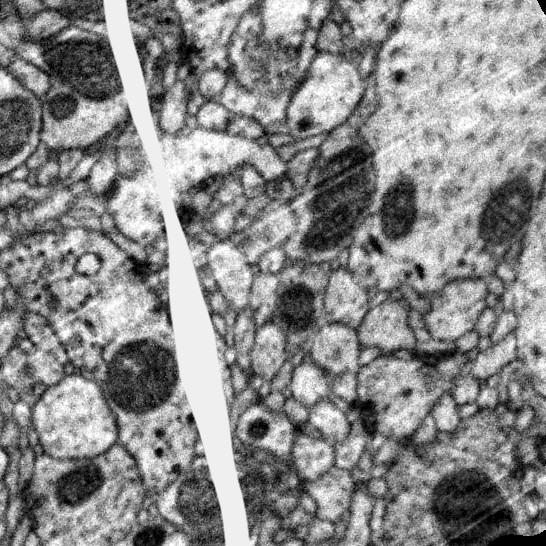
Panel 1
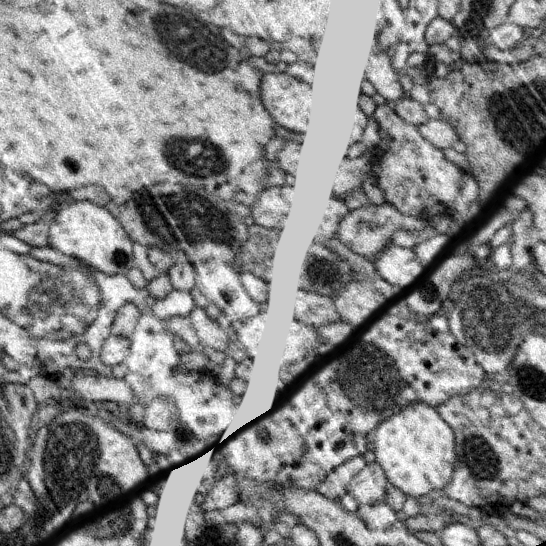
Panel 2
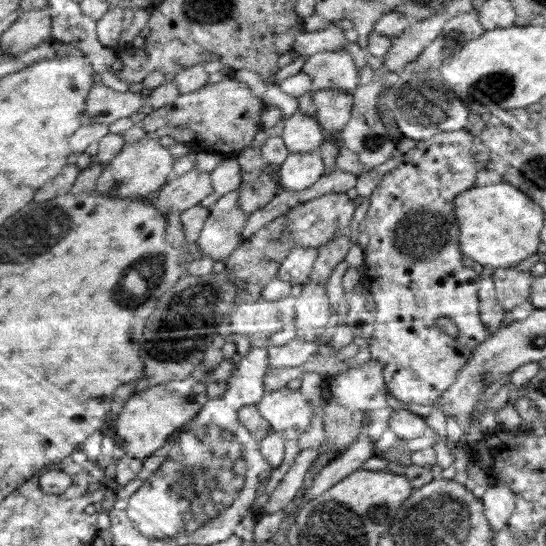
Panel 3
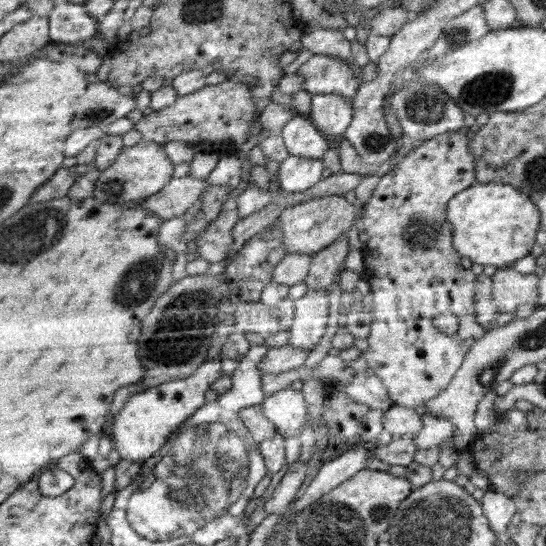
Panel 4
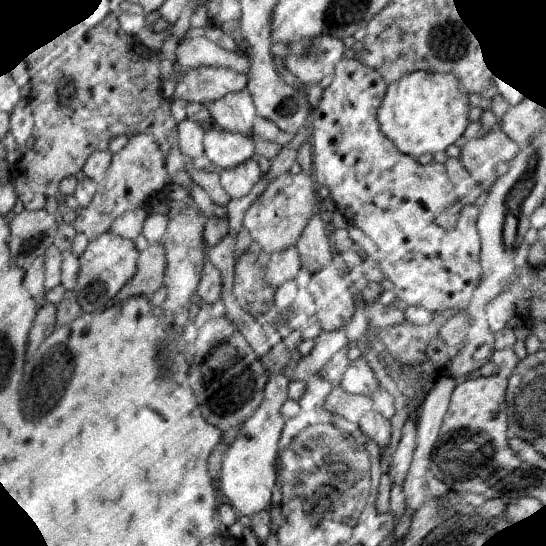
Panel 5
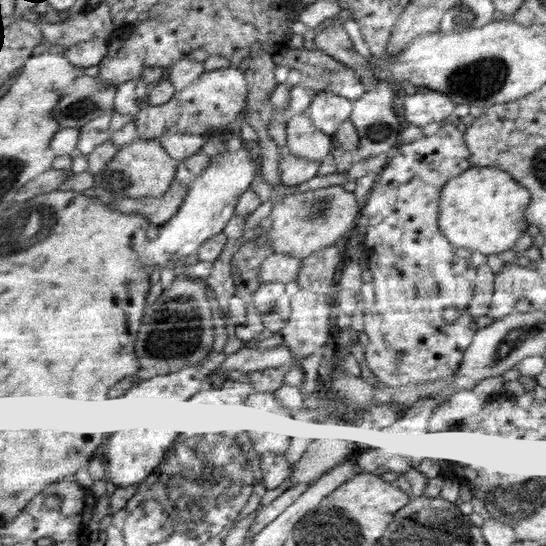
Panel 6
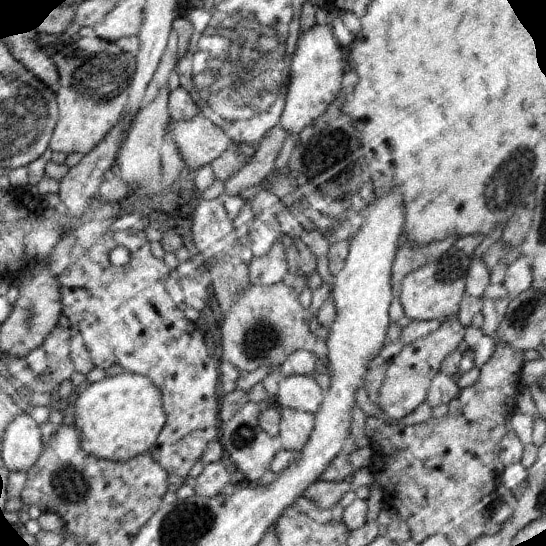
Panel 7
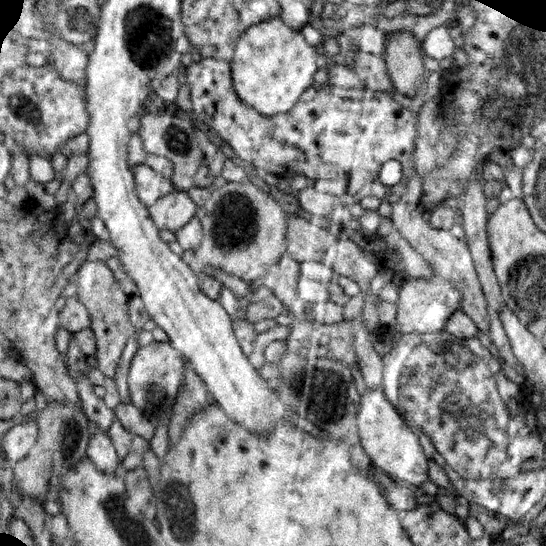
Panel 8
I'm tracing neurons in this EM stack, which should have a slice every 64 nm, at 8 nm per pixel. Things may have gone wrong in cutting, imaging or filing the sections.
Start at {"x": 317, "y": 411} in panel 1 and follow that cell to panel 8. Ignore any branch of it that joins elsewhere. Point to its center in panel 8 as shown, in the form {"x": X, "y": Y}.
{"x": 171, "y": 212}

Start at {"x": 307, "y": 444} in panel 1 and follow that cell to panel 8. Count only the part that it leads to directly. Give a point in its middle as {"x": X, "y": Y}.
{"x": 151, "y": 184}

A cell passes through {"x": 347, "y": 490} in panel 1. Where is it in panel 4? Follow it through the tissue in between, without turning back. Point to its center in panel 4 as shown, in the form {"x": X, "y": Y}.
{"x": 323, "y": 75}

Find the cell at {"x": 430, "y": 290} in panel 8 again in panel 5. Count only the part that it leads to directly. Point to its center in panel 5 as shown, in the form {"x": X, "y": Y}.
{"x": 353, "y": 407}

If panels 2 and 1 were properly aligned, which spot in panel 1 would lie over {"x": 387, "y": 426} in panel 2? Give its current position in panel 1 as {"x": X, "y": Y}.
{"x": 98, "y": 391}

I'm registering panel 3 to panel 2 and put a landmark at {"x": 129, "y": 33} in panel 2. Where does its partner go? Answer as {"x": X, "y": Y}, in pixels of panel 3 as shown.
{"x": 3, "y": 281}

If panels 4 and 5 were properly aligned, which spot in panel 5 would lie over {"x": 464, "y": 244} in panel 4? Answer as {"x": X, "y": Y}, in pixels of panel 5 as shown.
{"x": 416, "y": 143}

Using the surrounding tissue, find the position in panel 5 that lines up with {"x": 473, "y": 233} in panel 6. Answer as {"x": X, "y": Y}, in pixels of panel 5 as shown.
{"x": 423, "y": 139}

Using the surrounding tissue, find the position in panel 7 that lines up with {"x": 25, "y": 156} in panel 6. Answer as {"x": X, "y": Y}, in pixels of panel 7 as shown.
{"x": 543, "y": 248}

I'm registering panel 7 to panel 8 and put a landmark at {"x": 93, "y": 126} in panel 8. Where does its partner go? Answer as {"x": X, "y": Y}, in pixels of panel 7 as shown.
{"x": 290, "y": 505}

